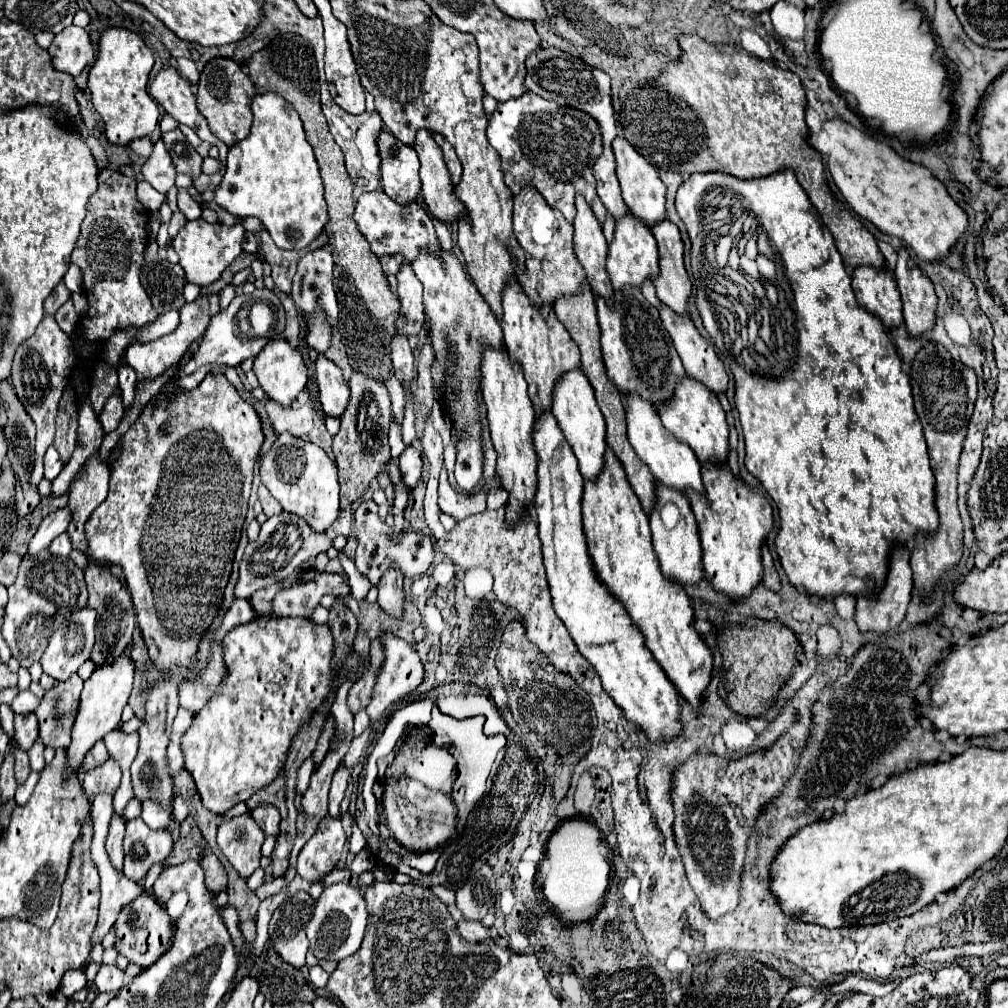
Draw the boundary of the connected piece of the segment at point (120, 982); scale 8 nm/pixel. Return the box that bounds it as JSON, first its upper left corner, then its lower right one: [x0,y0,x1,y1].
[95,965,125,993]

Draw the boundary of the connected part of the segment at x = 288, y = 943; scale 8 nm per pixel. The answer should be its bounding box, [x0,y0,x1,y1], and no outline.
[269,891,315,969]

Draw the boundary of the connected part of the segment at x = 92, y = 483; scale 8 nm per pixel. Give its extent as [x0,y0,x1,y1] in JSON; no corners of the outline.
[67,455,109,553]

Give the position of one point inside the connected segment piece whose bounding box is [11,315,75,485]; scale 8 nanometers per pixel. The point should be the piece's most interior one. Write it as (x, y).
(42, 366)

